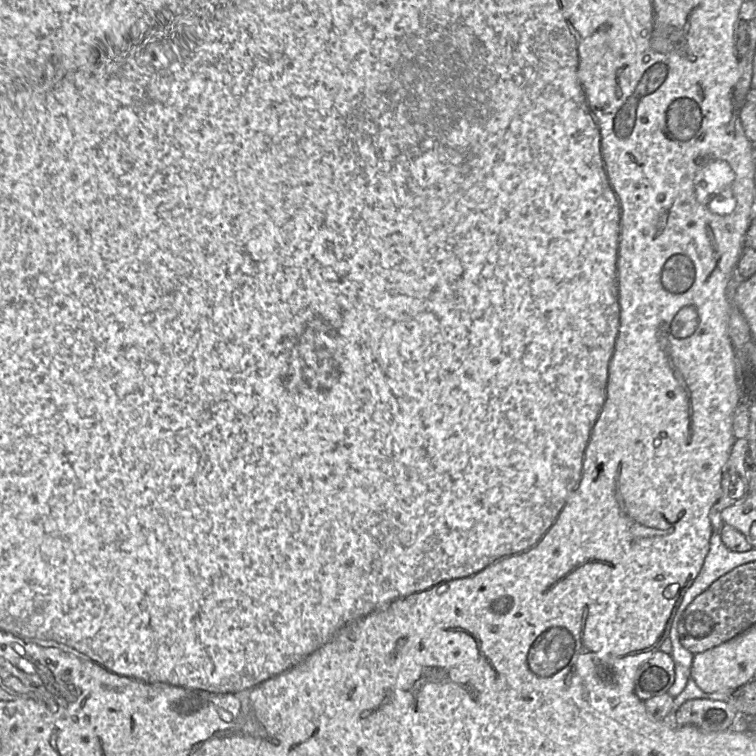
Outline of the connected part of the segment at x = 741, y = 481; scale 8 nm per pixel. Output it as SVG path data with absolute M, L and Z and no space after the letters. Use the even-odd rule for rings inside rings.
M736 439L722 470L720 497L710 510L712 530L717 533L720 533L724 527L721 517L722 511L748 494L748 481L744 467L747 454L747 440Z

